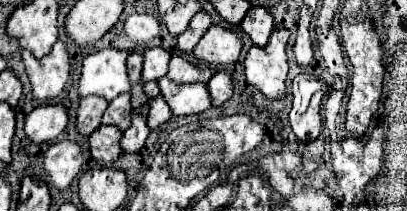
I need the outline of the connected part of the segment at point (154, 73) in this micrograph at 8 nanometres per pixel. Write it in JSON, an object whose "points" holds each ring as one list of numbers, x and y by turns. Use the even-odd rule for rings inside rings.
{"points":[[149,48,143,52,145,60,143,60,143,74,141,74,141,84,151,82,151,80,159,80,167,74,167,66,169,66,169,52,165,48]]}

